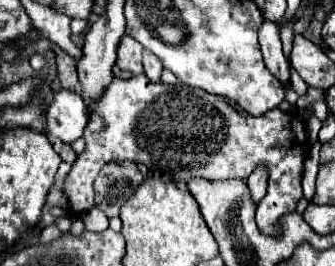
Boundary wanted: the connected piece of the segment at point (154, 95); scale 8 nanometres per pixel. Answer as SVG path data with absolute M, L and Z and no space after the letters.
M145 74L133 78L119 78L113 76L111 84L105 88L101 98L93 102L89 112L89 122L85 126L83 138L87 140L85 150L73 162L71 172L63 184L63 196L67 200L65 210L71 216L81 216L95 206L93 200L93 180L103 164L111 160L131 160L143 162L149 166L151 172L159 172L163 178L171 178L177 184L185 184L189 178L247 178L259 164L269 166L269 186L267 194L261 200L261 208L257 208L257 226L261 234L277 234L279 218L283 214L295 212L301 192L301 178L303 178L303 162L307 158L309 142L307 142L307 128L301 120L291 114L283 114L281 110L271 110L263 116L249 116L235 106L231 106L221 96L213 96L205 90L197 90L191 86L169 86L163 82L149 82Z

